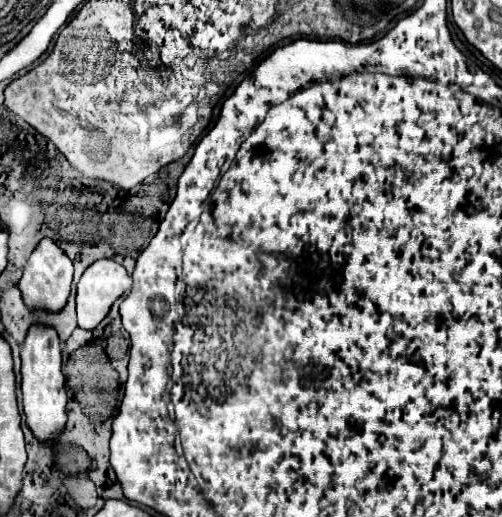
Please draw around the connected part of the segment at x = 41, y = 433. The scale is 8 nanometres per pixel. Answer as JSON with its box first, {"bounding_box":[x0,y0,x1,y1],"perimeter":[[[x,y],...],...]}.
{"bounding_box":[21,322,67,442],"perimeter":[[[41,322],[33,324],[21,346],[21,360],[23,360],[21,392],[23,392],[23,412],[27,414],[27,426],[41,442],[53,440],[67,422],[67,414],[65,414],[67,392],[65,392],[65,376],[61,370],[63,364],[61,340],[55,328],[49,328],[47,324]]]}

